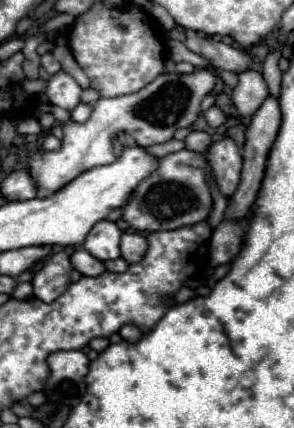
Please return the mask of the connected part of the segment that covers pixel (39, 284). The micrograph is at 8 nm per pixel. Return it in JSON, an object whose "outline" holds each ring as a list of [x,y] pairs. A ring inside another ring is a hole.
{"outline":[[[56,252],[52,254],[40,272],[36,272],[32,286],[34,286],[34,296],[44,300],[44,302],[54,302],[70,282],[70,260],[66,252]]]}

